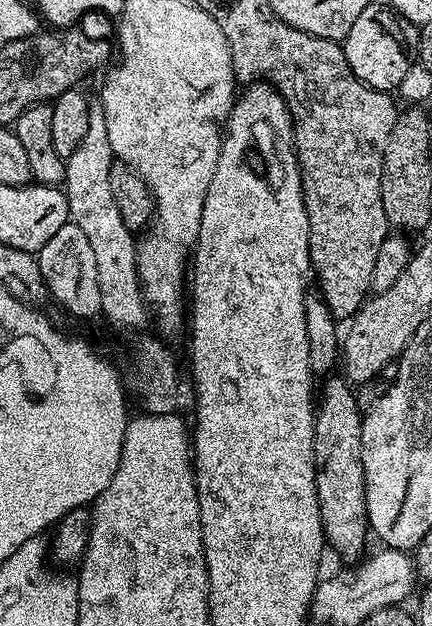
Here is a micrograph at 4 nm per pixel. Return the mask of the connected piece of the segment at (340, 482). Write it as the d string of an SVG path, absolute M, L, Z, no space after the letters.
M329 376L324 379L324 382L325 387L322 390L320 387L319 390L319 405L316 407L313 423L313 459L321 523L325 529L325 541L331 550L334 550L339 557L346 558L346 563L353 564L366 553L365 541L371 538L363 472L363 428L361 427L363 411L361 405L357 403L354 387L344 377Z

